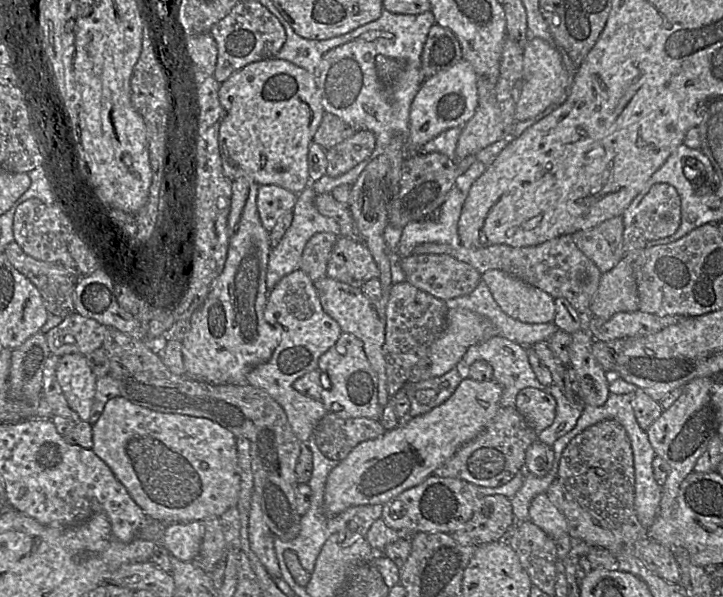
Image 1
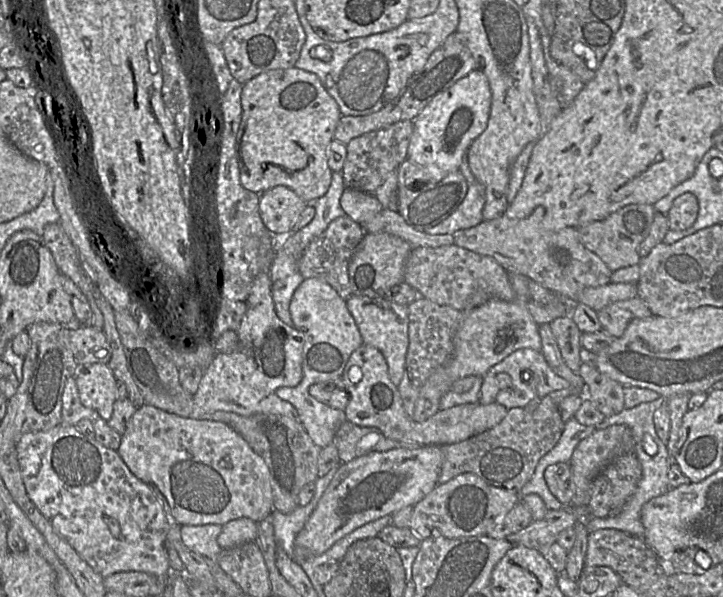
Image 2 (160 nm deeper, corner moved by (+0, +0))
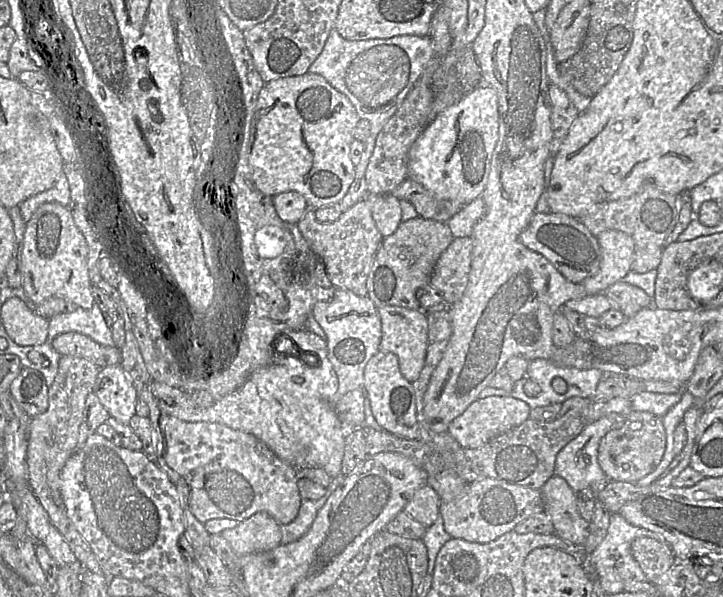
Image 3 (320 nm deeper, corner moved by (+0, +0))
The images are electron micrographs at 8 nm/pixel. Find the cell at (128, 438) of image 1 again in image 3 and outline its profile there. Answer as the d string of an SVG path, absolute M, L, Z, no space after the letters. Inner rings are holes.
M165 415L161 420L164 436L163 459L166 465L180 474L189 486L188 508L202 523L215 518L245 520L255 513L265 512L279 525L292 522L303 502L296 469L282 461L271 449L251 434L227 425L210 421L185 421Z

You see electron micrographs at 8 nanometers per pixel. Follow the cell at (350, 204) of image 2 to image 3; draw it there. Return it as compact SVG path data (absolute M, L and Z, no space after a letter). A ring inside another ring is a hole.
M392 194L371 195L372 217L383 237L393 234L402 222L400 199Z

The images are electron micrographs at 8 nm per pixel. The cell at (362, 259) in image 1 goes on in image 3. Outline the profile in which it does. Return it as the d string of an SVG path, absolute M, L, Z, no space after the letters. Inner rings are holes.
M421 217L401 222L393 234L383 238L374 256L366 281L366 296L377 307L400 306L424 311L416 293L429 285L437 260L453 240L454 236L445 222Z

